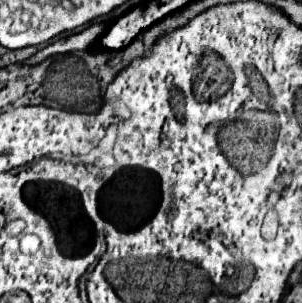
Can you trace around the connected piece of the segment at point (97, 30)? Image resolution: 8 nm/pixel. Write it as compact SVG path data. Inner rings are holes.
M105 24L87 26L87 28L81 30L79 34L71 34L71 36L59 38L57 42L45 46L43 50L39 50L35 56L31 56L29 60L25 60L23 64L35 66L35 64L41 64L45 58L55 56L55 54L67 54L67 52L73 52L73 50L87 50L103 32L105 32Z

